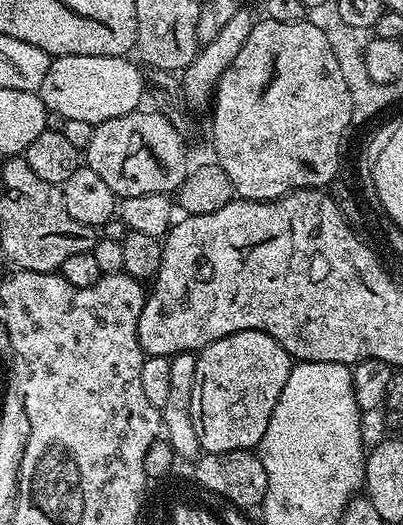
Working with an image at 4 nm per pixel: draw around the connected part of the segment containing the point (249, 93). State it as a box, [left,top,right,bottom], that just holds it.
[211,18,355,200]

